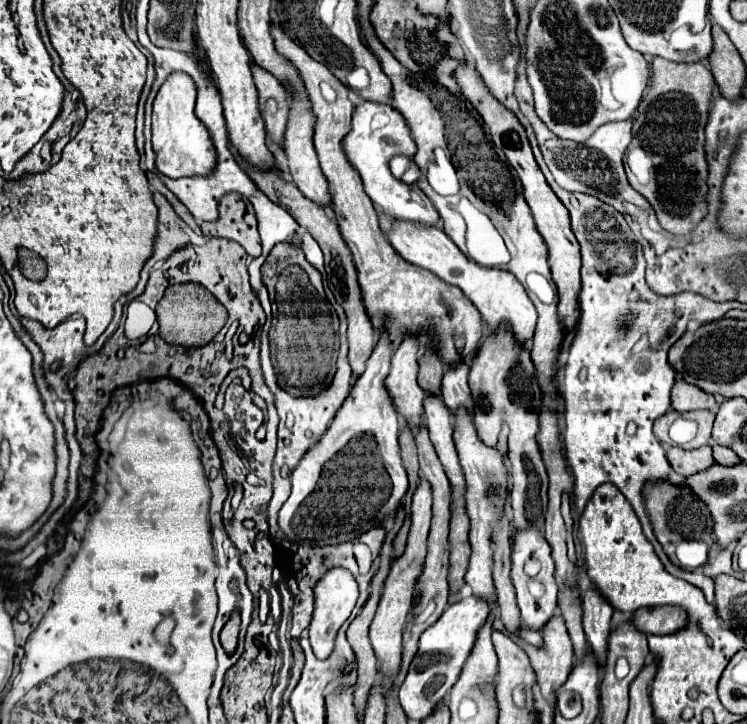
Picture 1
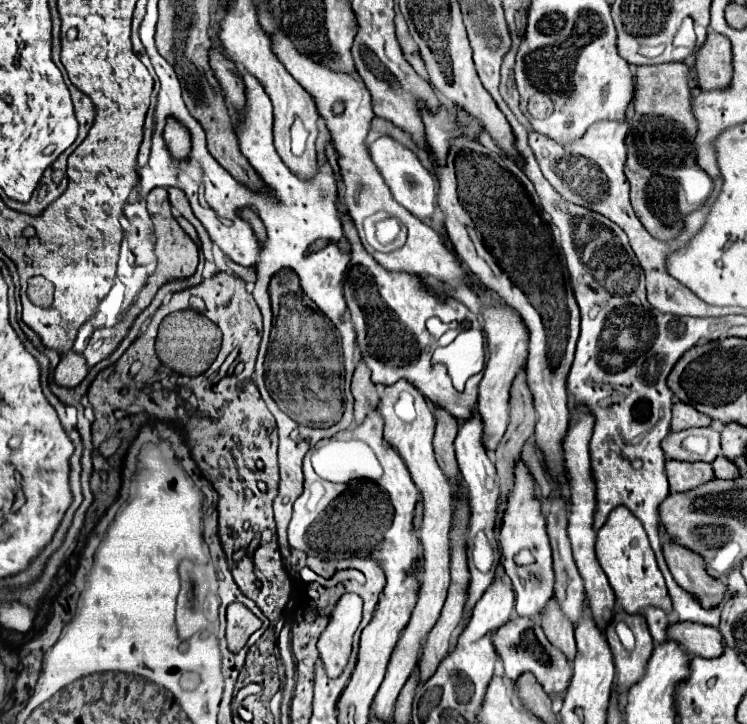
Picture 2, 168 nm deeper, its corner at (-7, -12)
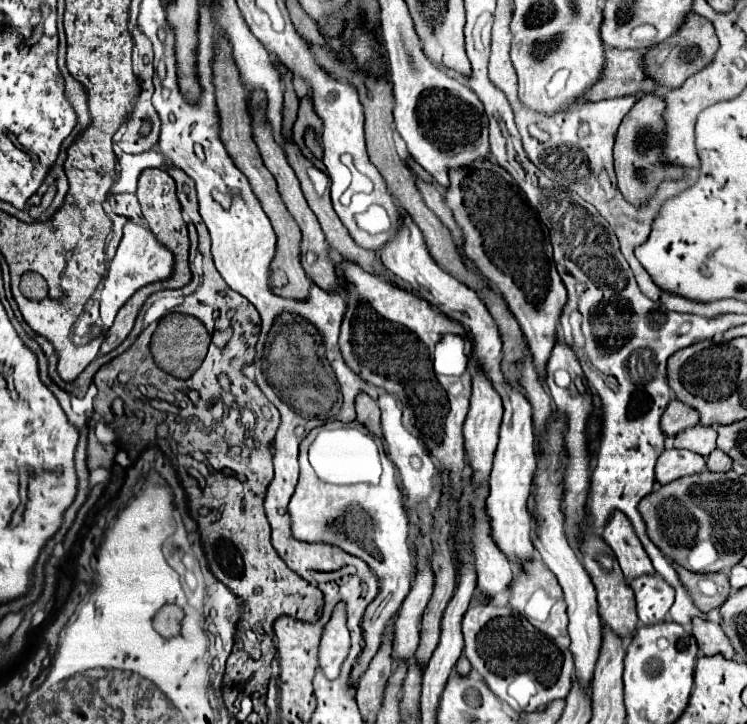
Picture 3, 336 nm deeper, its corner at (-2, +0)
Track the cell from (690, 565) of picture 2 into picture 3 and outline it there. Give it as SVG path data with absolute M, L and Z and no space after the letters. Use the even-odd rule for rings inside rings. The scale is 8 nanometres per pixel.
M673 564L673 566L679 572L679 578L681 578L683 586L687 588L695 606L701 612L709 612L709 610L721 606L727 600L727 596L731 592L731 586L729 586L729 578L723 572L697 574L697 572L679 568L679 564Z

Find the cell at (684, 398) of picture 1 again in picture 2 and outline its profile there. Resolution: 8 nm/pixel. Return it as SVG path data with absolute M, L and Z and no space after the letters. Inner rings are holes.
M674 404L672 408L672 430L686 430L686 428L694 428L694 424L712 424L712 420L708 416L702 416L700 412L696 412L696 408L692 408L690 404Z

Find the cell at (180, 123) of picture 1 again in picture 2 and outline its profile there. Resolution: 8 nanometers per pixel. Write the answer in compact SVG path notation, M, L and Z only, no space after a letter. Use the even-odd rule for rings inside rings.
M168 120L166 130L164 130L164 140L166 140L172 156L176 156L178 160L184 160L188 156L190 136L182 124L176 124L176 120Z

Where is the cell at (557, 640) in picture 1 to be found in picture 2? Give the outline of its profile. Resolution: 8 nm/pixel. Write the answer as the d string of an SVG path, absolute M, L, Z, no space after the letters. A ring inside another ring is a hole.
M552 598L544 610L540 612L540 626L546 634L546 638L568 656L572 662L576 656L576 644L574 644L574 624L568 620L568 616L560 610L556 598Z

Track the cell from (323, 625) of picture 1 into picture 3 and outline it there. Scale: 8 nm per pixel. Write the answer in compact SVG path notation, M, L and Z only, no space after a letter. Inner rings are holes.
M339 602L327 622L321 646L319 646L319 666L329 680L339 676L341 664L349 654L349 628L347 628L347 604Z

